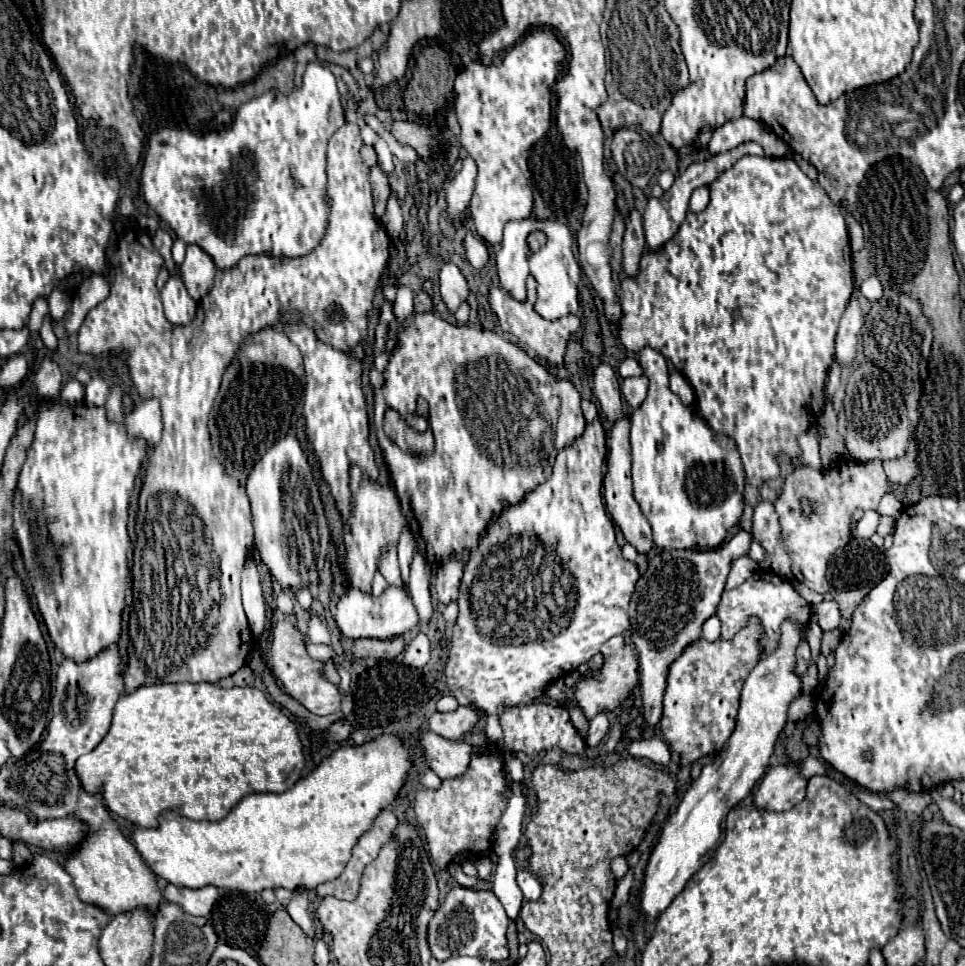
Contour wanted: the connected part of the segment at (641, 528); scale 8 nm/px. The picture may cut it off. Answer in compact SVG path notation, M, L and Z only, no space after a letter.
M620 418L614 422L608 440L608 474L604 476L604 504L612 520L622 528L626 540L636 546L640 554L648 554L652 550L652 530L648 520L644 518L640 506L632 496L632 480L630 480L630 446L628 446L628 418Z

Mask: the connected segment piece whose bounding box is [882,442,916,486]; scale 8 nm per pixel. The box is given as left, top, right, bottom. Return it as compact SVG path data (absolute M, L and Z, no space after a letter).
M910 442L908 454L904 458L884 460L882 468L892 486L906 486L916 476L916 444Z

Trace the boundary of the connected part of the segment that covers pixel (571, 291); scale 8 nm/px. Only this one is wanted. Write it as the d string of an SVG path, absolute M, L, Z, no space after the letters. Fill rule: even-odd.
M534 218L508 222L504 228L504 240L500 244L500 250L496 252L496 268L498 268L500 286L504 290L508 290L508 294L512 298L516 298L518 302L526 302L526 280L528 280L528 276L534 276L534 280L538 282L538 288L536 288L538 296L536 296L534 310L544 320L558 320L562 316L576 314L580 308L578 284L580 284L582 272L580 272L580 264L574 256L572 246L574 246L574 236L572 236L570 228L562 222L534 220ZM534 230L544 230L548 236L548 242L544 248L530 254L526 238Z

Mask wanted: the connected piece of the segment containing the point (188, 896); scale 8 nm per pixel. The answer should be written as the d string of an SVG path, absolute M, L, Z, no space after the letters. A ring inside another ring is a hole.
M168 884L162 894L164 894L166 902L174 902L174 904L182 906L184 912L188 912L192 916L208 916L220 896L216 886L204 886L198 890L190 890L190 888L178 888L172 884Z

